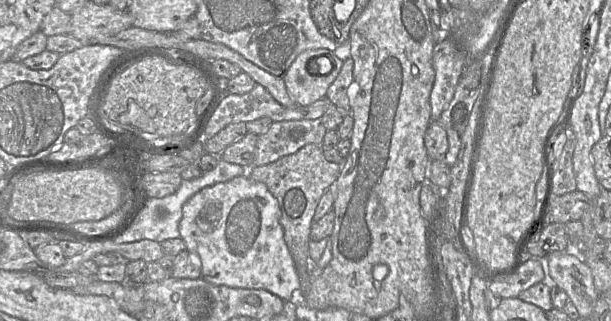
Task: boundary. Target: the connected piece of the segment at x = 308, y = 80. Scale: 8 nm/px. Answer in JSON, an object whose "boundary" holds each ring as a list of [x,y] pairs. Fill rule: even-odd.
{"boundary":[[[308,49],[301,52],[282,76],[285,87],[299,106],[308,106],[325,98],[329,86],[338,76],[343,65],[334,51],[328,49]],[[325,56],[332,62],[332,70],[326,75],[317,75],[312,70],[310,59]]]}

